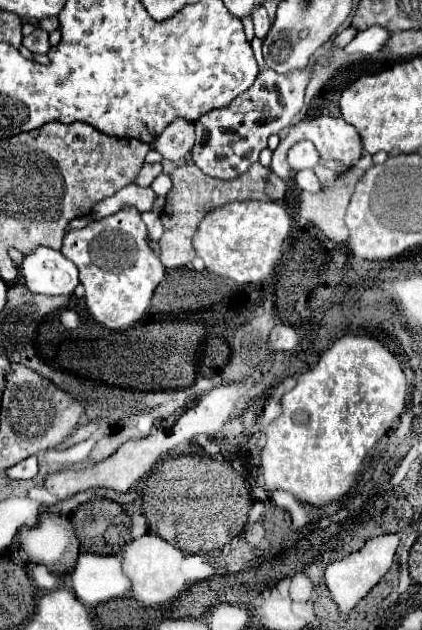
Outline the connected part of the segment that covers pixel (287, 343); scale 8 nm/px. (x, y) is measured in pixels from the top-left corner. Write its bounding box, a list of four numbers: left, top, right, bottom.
[270,325,298,351]

